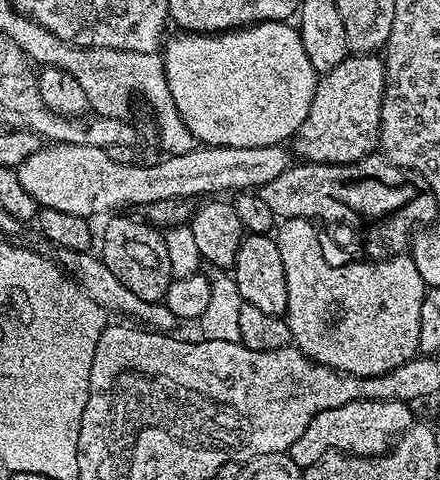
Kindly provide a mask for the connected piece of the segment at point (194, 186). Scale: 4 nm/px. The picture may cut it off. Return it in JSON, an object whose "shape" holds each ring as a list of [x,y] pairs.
{"shape":[[[58,142],[56,144],[45,144],[33,155],[27,157],[16,168],[19,182],[23,184],[23,188],[27,188],[27,192],[31,192],[31,196],[37,201],[38,207],[46,206],[47,208],[55,208],[58,212],[71,212],[71,216],[83,216],[84,218],[92,219],[93,214],[105,214],[110,212],[121,212],[124,206],[138,206],[144,208],[152,202],[159,200],[169,200],[171,198],[188,198],[197,200],[200,194],[209,194],[205,196],[225,196],[228,190],[232,192],[257,192],[260,191],[263,184],[267,184],[271,180],[275,180],[275,176],[279,176],[289,165],[291,165],[291,154],[284,145],[276,146],[275,144],[267,144],[263,148],[231,148],[230,146],[207,146],[204,144],[198,145],[196,148],[188,150],[186,154],[171,154],[164,159],[166,162],[157,162],[154,166],[139,166],[140,164],[120,163],[116,160],[111,160],[107,150],[99,148],[83,148],[83,144],[67,144],[66,142]]]}

